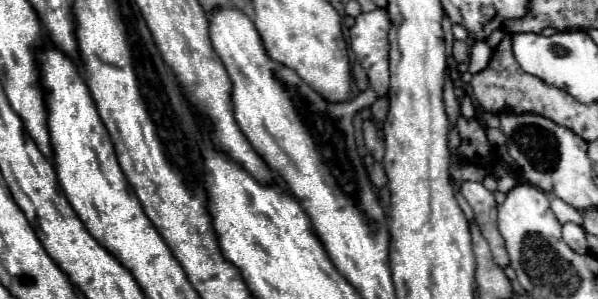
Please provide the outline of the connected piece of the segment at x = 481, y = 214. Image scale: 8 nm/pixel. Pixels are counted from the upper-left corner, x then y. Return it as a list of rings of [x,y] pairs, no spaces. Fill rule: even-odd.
[[[463,182],[461,186],[461,194],[465,196],[465,200],[469,202],[469,206],[475,212],[475,220],[485,236],[485,240],[489,242],[493,260],[505,268],[509,264],[509,256],[505,250],[505,242],[497,230],[497,202],[493,198],[493,194],[481,184],[481,182]]]

